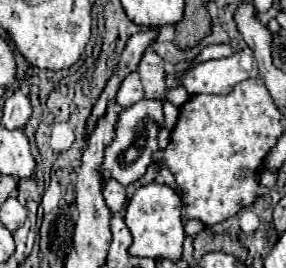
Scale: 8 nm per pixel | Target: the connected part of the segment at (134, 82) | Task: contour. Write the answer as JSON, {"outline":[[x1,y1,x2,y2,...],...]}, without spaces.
{"outline":[[132,72,124,78,118,94,116,94,116,102,122,106,122,108,128,108,132,104,136,104,138,100,144,98,144,90,142,90,142,84,140,84,140,78,138,78,138,72]]}

